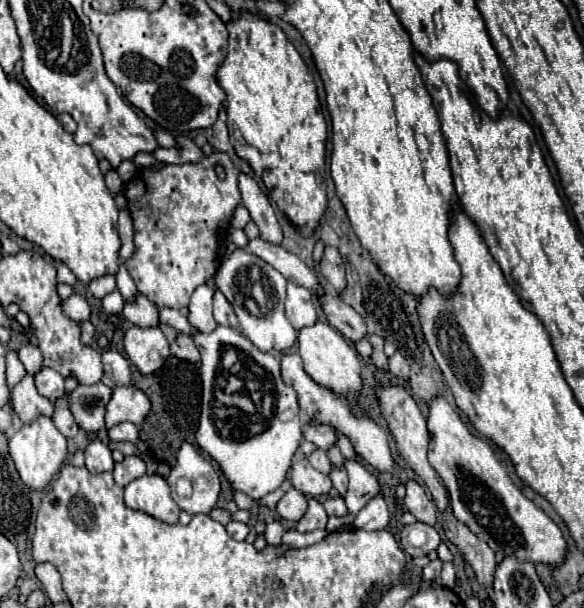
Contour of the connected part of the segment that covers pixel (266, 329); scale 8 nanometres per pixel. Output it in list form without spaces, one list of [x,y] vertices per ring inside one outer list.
[[[236,249],[230,253],[218,273],[216,273],[216,289],[224,293],[224,297],[234,307],[242,333],[260,349],[280,353],[288,349],[296,341],[296,331],[284,315],[284,299],[286,299],[286,279],[280,271],[262,263],[256,255],[250,255],[244,249]]]

